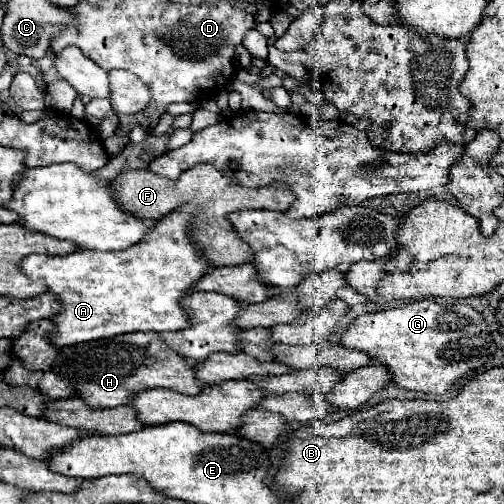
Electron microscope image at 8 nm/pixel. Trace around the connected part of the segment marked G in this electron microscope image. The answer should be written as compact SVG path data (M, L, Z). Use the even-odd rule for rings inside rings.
M433 299L405 303L395 309L367 313L357 317L341 335L339 345L371 355L373 361L387 367L391 381L397 387L443 395L453 383L469 371L483 367L483 357L495 353L495 343L487 335L485 317L469 305L445 305Z

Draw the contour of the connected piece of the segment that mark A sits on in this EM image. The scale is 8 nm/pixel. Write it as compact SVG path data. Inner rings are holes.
M175 209L173 213L167 213L161 217L153 229L149 231L149 237L145 241L139 241L137 245L131 245L123 251L73 251L69 255L27 255L21 261L21 273L29 279L43 281L47 291L57 297L61 303L61 311L55 313L49 321L53 323L53 329L49 331L49 341L63 347L63 345L77 345L83 341L95 341L95 339L107 339L121 333L133 333L133 331L179 331L189 327L189 317L179 307L181 297L187 295L189 285L195 285L199 277L209 273L213 267L197 257L197 249L191 243L189 237L189 219L191 213L181 209Z

